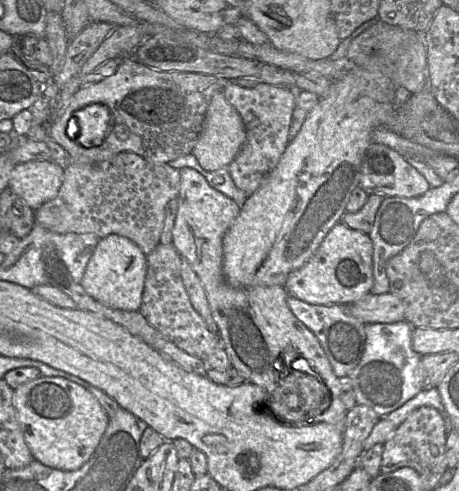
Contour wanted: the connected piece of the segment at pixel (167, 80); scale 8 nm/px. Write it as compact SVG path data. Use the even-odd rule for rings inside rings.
M134 58L119 59L116 72L98 83L81 88L72 96L61 112L53 119L49 131L49 139L60 145L73 157L87 156L96 160L109 160L120 152L132 152L154 163L168 163L178 157L192 153L203 127L205 114L214 93L224 88L229 82L221 75L185 71L159 71L146 66ZM91 104L103 104L111 112L112 119L108 134L99 148L85 149L67 135L67 126L73 114Z

